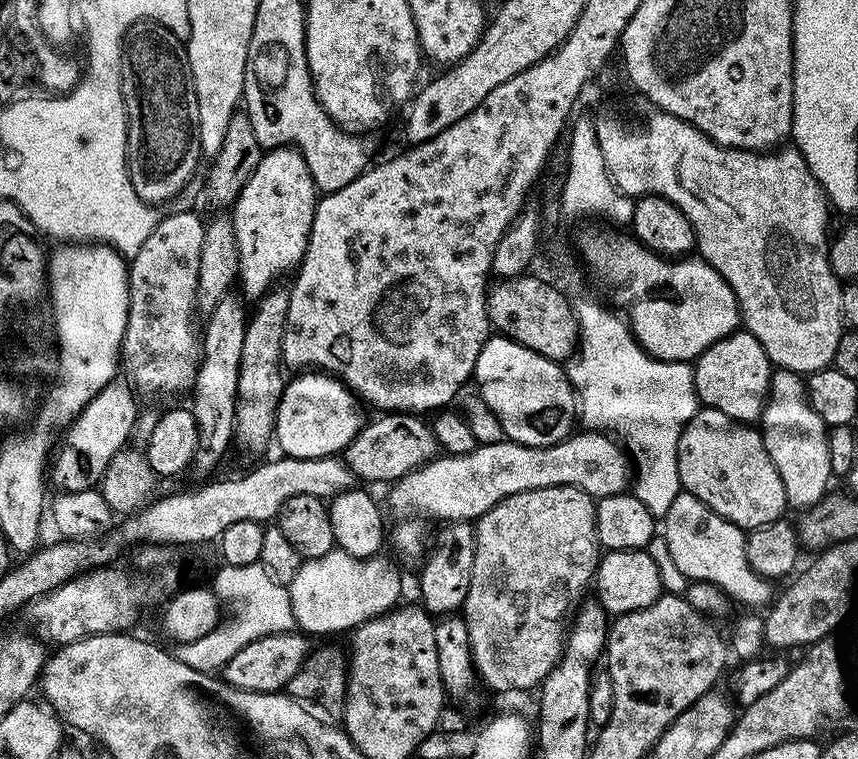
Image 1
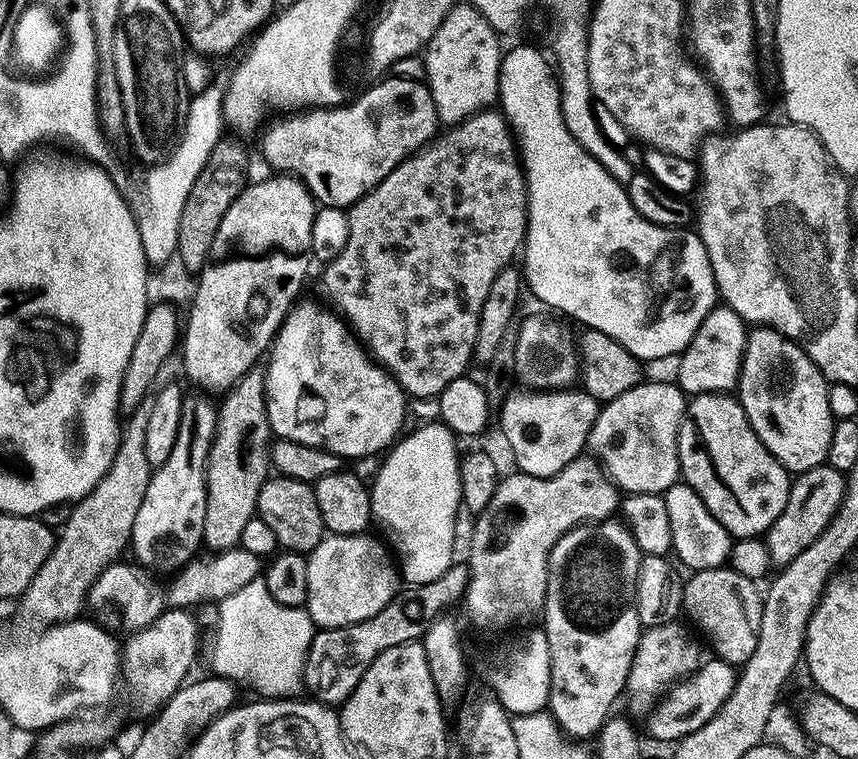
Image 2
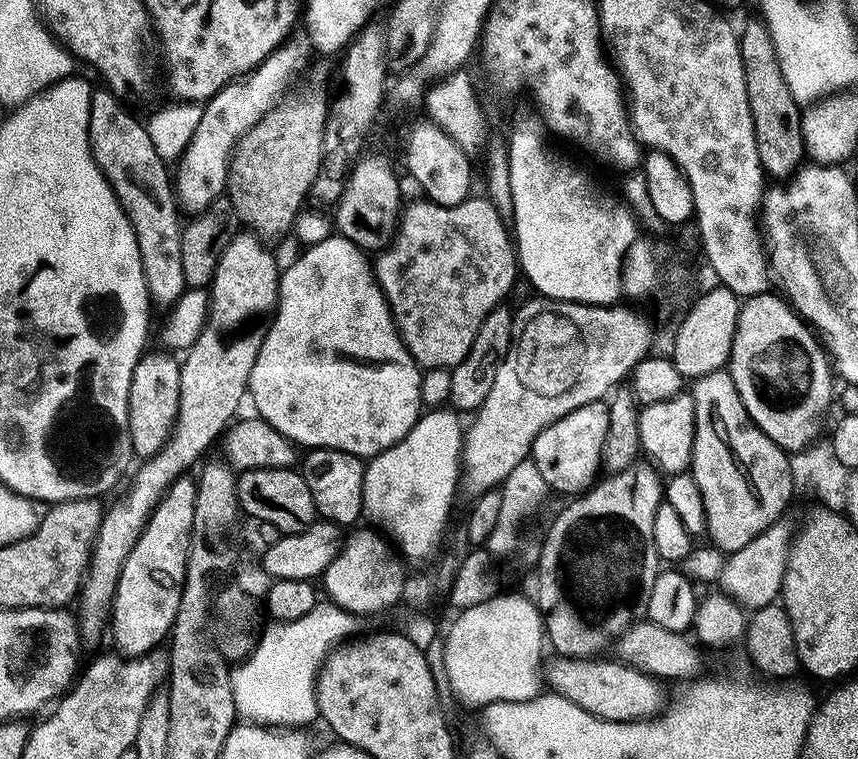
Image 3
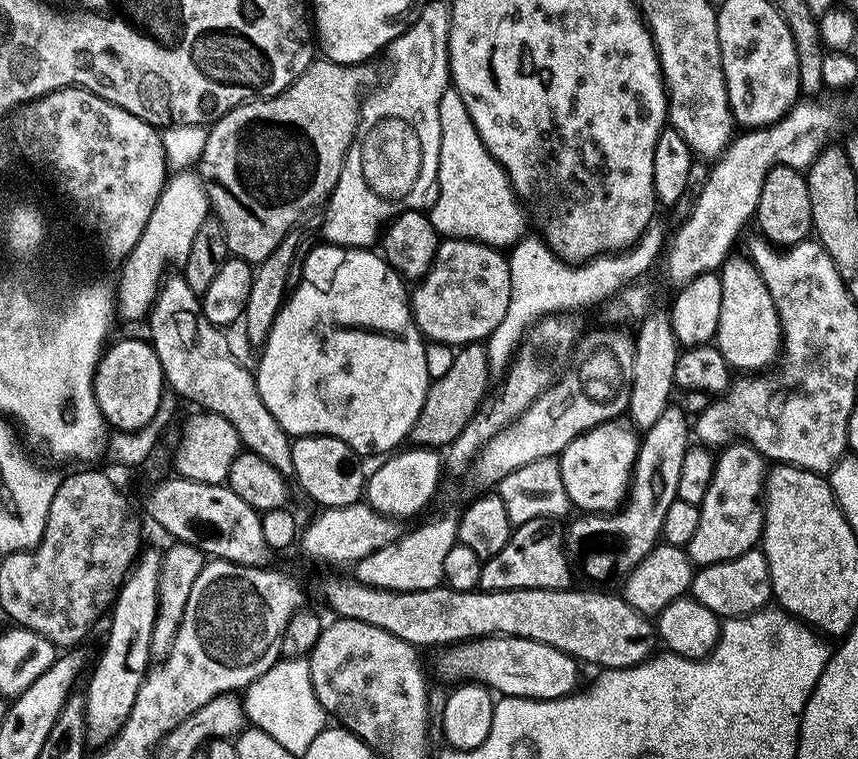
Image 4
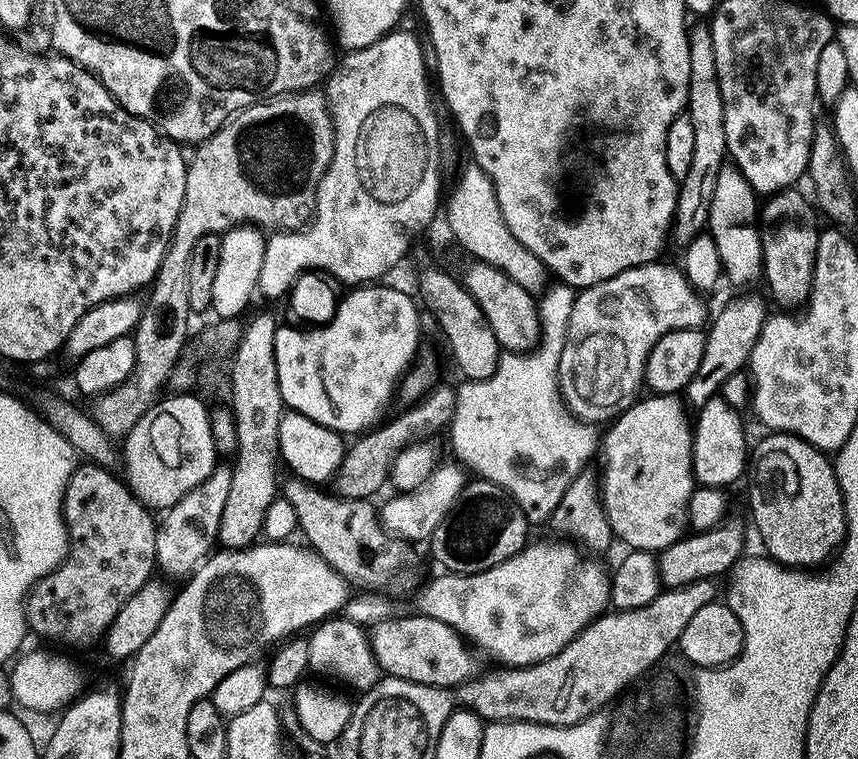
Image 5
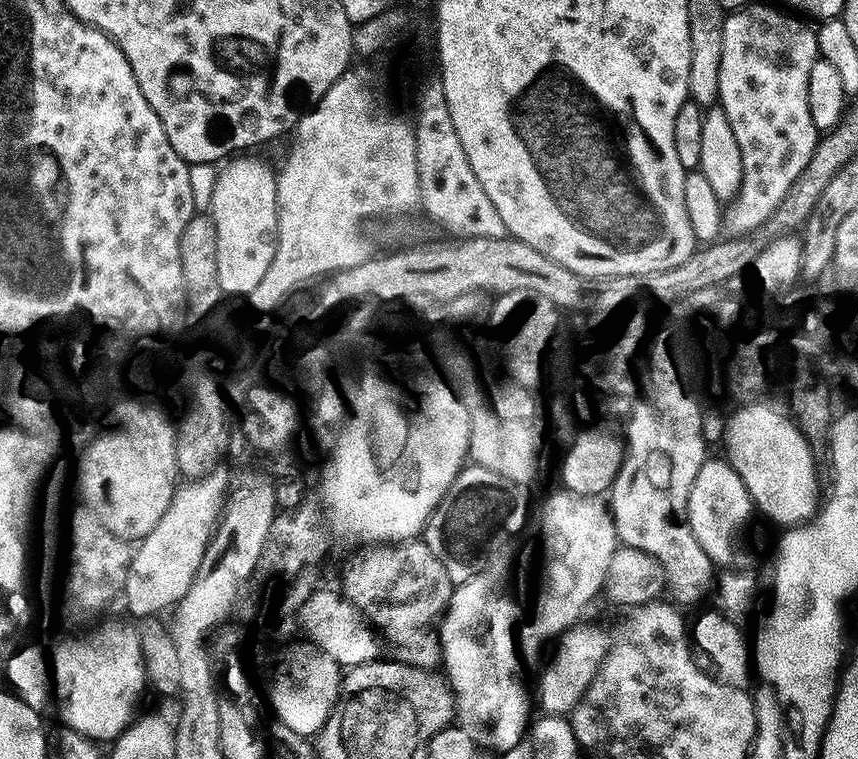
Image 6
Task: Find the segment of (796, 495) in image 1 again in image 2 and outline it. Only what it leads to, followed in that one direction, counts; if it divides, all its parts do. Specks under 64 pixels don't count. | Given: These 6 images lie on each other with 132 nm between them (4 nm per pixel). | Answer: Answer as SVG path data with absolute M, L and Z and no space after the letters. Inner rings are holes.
M756 326L749 331L738 399L754 434L789 474L805 472L827 461L834 423L829 387L830 381L809 358L803 344L773 328Z

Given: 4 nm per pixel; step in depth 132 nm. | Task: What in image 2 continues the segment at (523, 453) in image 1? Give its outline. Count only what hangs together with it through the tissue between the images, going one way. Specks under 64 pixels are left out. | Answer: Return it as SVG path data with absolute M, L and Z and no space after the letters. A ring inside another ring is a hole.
M672 382L635 384L601 407L588 435L588 448L621 493L662 494L681 479L678 434L685 407L685 392Z

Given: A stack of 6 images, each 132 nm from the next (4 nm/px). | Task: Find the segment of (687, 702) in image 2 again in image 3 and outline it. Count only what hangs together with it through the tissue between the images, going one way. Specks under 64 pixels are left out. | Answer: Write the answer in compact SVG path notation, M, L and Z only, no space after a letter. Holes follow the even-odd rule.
M553 655L553 660L549 659L543 665L542 676L553 693L570 702L574 706L582 706L590 714L594 714L603 720L613 720L614 722L626 722L627 720L651 720L653 716L659 716L666 707L664 700L665 685L655 676L647 676L639 668L631 668L629 664L621 662L619 659L604 660L608 658L585 658L582 656L562 656Z

